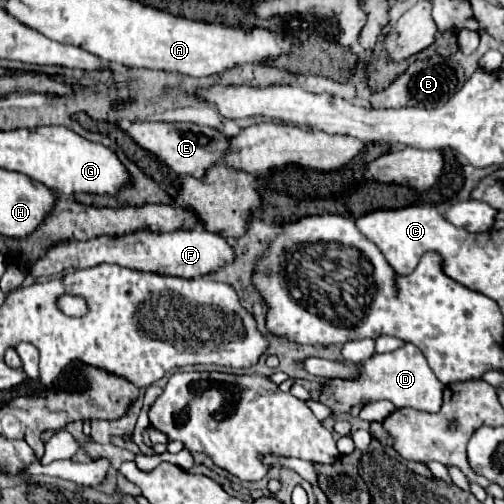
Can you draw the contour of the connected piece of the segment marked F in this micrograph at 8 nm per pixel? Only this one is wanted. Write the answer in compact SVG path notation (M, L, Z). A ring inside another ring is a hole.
M205 228L175 230L167 234L139 230L123 238L99 236L87 242L63 242L63 244L51 246L45 258L29 264L29 270L31 270L31 276L39 278L39 276L53 276L69 268L93 268L103 262L133 268L133 270L143 270L143 272L155 272L155 274L167 274L167 276L179 276L179 278L199 278L199 276L217 272L225 264L235 262L235 250L229 244L229 240Z

